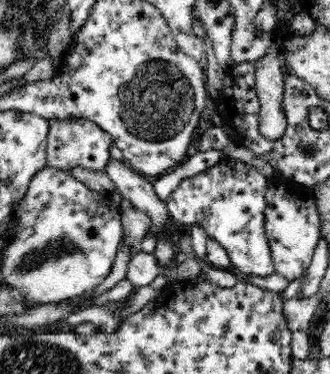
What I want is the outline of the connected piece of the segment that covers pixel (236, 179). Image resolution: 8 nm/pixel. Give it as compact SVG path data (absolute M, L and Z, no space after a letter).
M223 157L223 161L207 171L183 179L175 191L167 197L165 207L179 227L189 229L193 223L201 223L211 239L215 239L231 257L231 263L243 275L255 275L267 279L275 273L269 239L265 235L265 207L267 207L267 183L259 169L239 161Z

